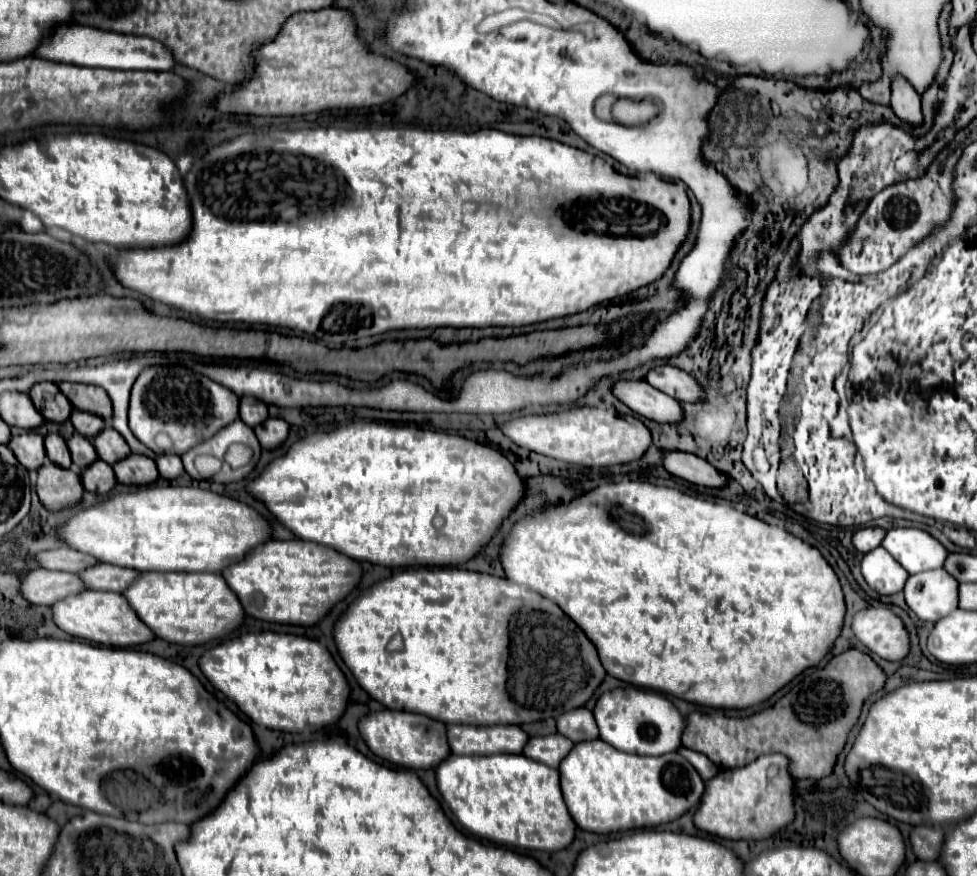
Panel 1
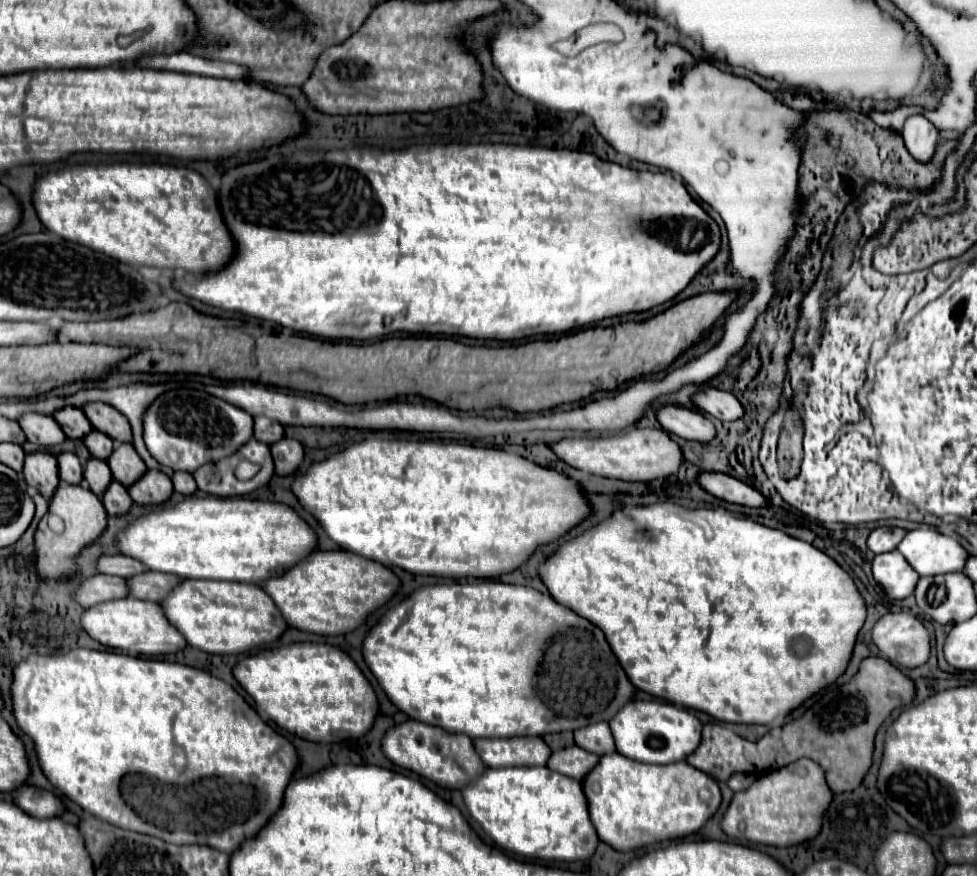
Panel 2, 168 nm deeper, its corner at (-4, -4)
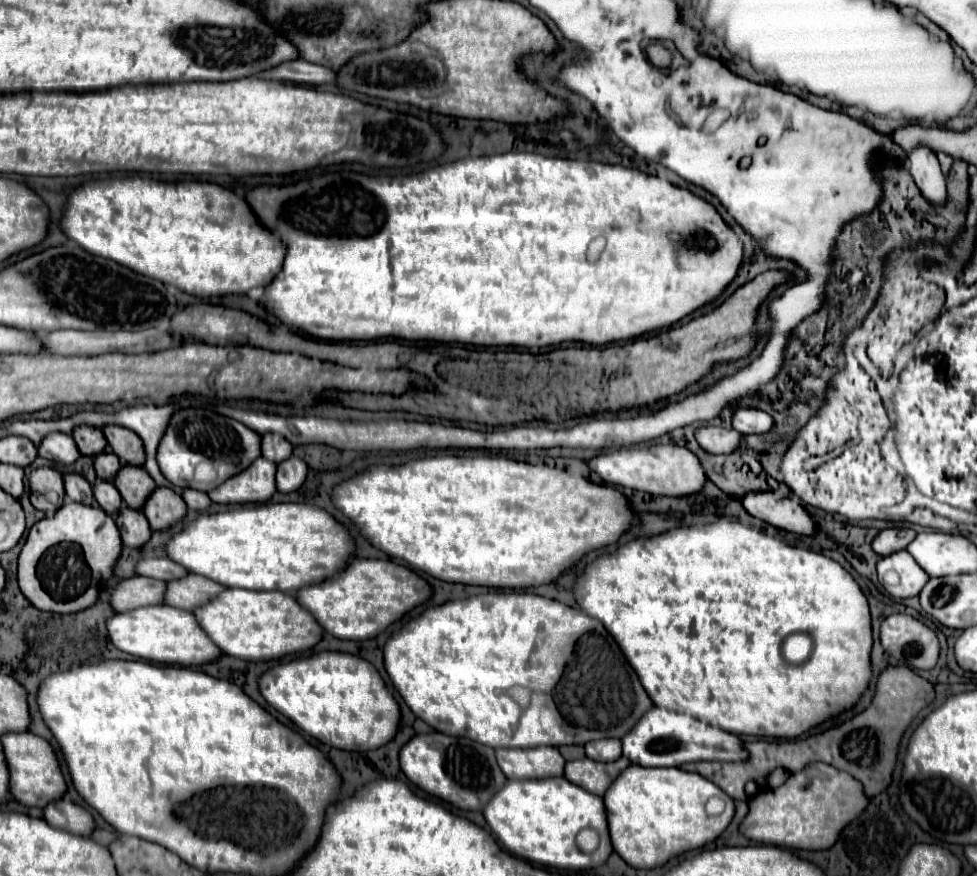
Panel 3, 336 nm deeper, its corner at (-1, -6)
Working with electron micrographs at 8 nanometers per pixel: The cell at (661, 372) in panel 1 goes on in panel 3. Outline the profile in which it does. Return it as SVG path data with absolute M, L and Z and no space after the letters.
M738 407L732 413L732 427L744 435L764 433L764 431L768 431L768 427L772 427L772 417L760 409Z

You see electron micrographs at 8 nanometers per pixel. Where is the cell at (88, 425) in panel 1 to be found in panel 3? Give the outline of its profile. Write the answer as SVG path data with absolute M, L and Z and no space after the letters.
M102 451L94 457L94 467L96 467L96 473L100 479L112 481L114 475L118 473L118 469L122 467L122 463L112 451Z

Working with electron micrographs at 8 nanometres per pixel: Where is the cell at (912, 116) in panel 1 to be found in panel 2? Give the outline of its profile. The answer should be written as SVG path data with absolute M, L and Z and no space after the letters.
M921 115L909 117L905 121L905 127L901 131L903 141L907 151L919 161L919 163L927 163L931 161L935 147L937 147L937 139L939 139L939 131Z

